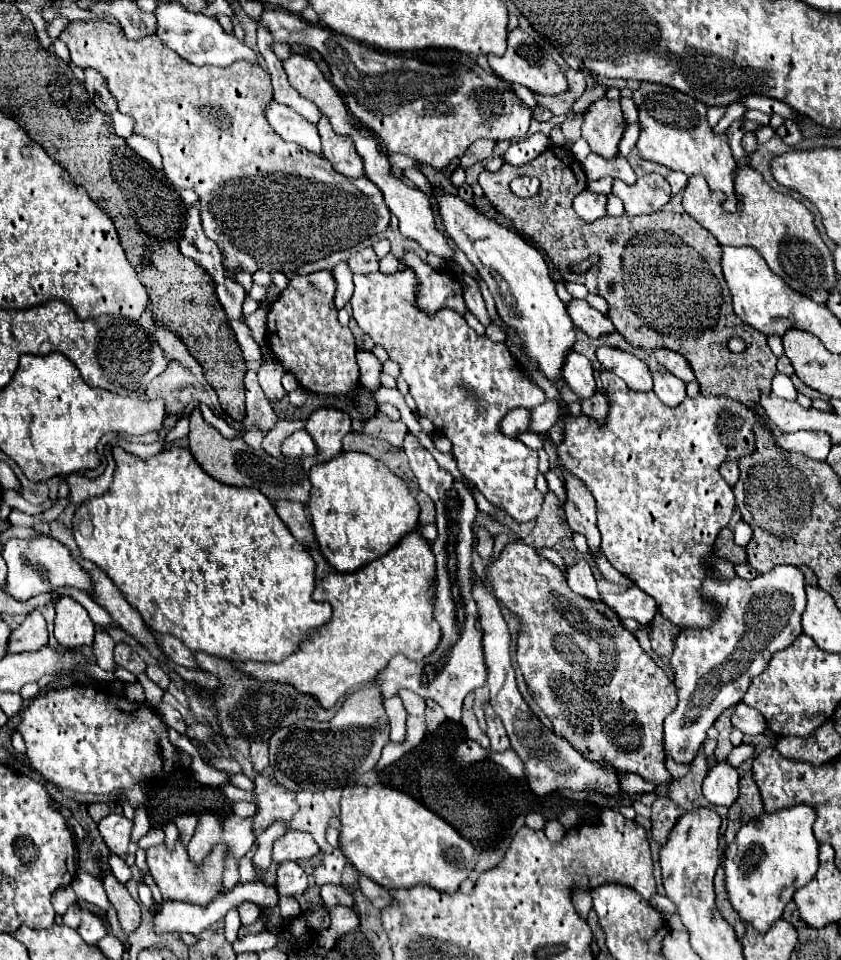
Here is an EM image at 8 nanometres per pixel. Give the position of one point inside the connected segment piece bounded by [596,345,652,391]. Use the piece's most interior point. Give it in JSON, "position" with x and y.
{"position":[633,371]}

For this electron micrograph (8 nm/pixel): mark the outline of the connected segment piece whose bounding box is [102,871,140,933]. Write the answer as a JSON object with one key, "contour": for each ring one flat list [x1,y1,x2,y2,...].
{"contour":[[102,871,102,883,108,893,108,899,112,901,114,909,118,911,118,919,120,919,124,933,132,933,132,929,136,929,140,923,138,903,130,897,126,887,110,871]]}

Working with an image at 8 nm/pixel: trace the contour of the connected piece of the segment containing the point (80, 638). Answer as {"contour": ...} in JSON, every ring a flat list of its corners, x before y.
{"contour":[[60,597,56,601,54,637,62,647,76,649,90,645,94,641,94,633,96,625,80,603,76,603,72,597]]}

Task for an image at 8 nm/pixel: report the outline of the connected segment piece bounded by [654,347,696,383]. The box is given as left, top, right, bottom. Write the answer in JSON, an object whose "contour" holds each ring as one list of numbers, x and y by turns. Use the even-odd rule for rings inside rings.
{"contour":[[658,347,658,349,654,349,654,355,656,355,656,359,658,359,672,375,676,375,678,379,682,379,684,383,690,383,690,381,696,379,696,377,694,377,694,371,690,369,690,363,688,363,680,353,670,351,670,349,664,349,664,347]]}

